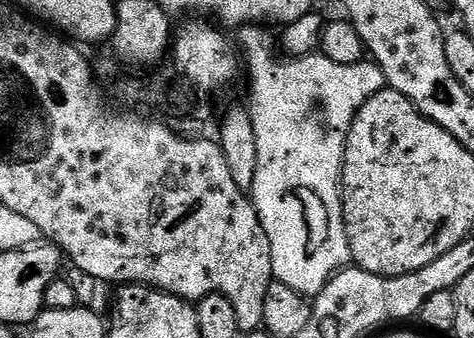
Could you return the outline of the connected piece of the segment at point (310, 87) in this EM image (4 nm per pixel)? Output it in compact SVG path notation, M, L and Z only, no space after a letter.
M246 23L244 27L236 28L235 35L241 42L240 54L244 66L245 63L249 66L247 110L251 125L255 125L255 150L259 153L251 198L263 225L263 233L267 233L267 241L271 245L273 277L276 282L295 289L295 293L315 297L332 275L351 263L341 208L341 166L345 163L345 142L357 111L368 99L375 97L375 93L386 90L385 74L372 61L362 61L354 67L335 65L335 61L320 53L298 59L277 59L278 40L268 26L260 23Z

